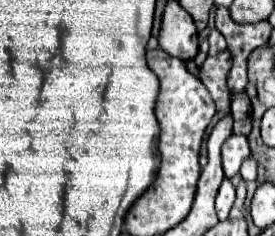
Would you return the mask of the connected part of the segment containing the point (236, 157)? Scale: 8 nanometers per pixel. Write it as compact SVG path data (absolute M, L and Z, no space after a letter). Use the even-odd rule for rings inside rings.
M232 134L224 144L222 144L222 170L226 178L232 178L240 172L242 160L250 154L248 140L242 134Z

